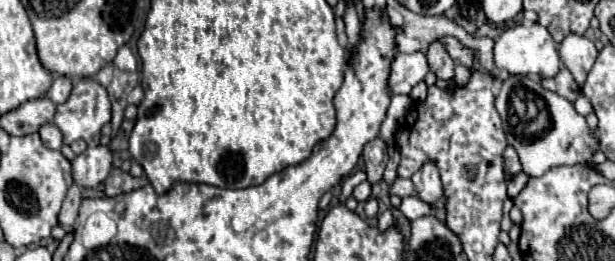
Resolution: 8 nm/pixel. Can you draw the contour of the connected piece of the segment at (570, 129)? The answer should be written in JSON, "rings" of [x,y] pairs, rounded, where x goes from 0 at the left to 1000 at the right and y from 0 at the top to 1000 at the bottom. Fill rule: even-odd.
{"rings":[[[831,287],[824,310],[818,310],[815,349],[805,379],[805,410],[818,456],[818,502],[824,517],[824,548],[841,571],[847,632],[850,632],[850,663],[857,678],[880,678],[886,655],[893,655],[896,640],[906,640],[906,632],[958,632],[958,640],[967,640],[964,594],[974,579],[971,510],[964,494],[958,494],[951,448],[941,441],[935,425],[932,395],[925,395],[919,372],[886,349],[876,318],[870,318],[867,303],[860,303],[854,287]],[[863,356],[873,356],[876,372],[886,379],[889,425],[896,448],[893,494],[886,494],[876,517],[867,517],[863,456],[857,456],[854,379]]]}

